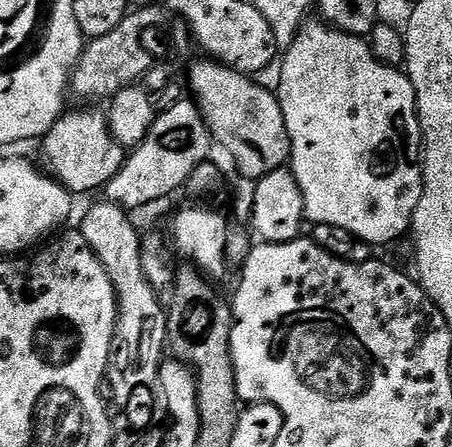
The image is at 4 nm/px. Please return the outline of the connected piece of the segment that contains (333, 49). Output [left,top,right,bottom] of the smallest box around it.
[277,18,423,244]

